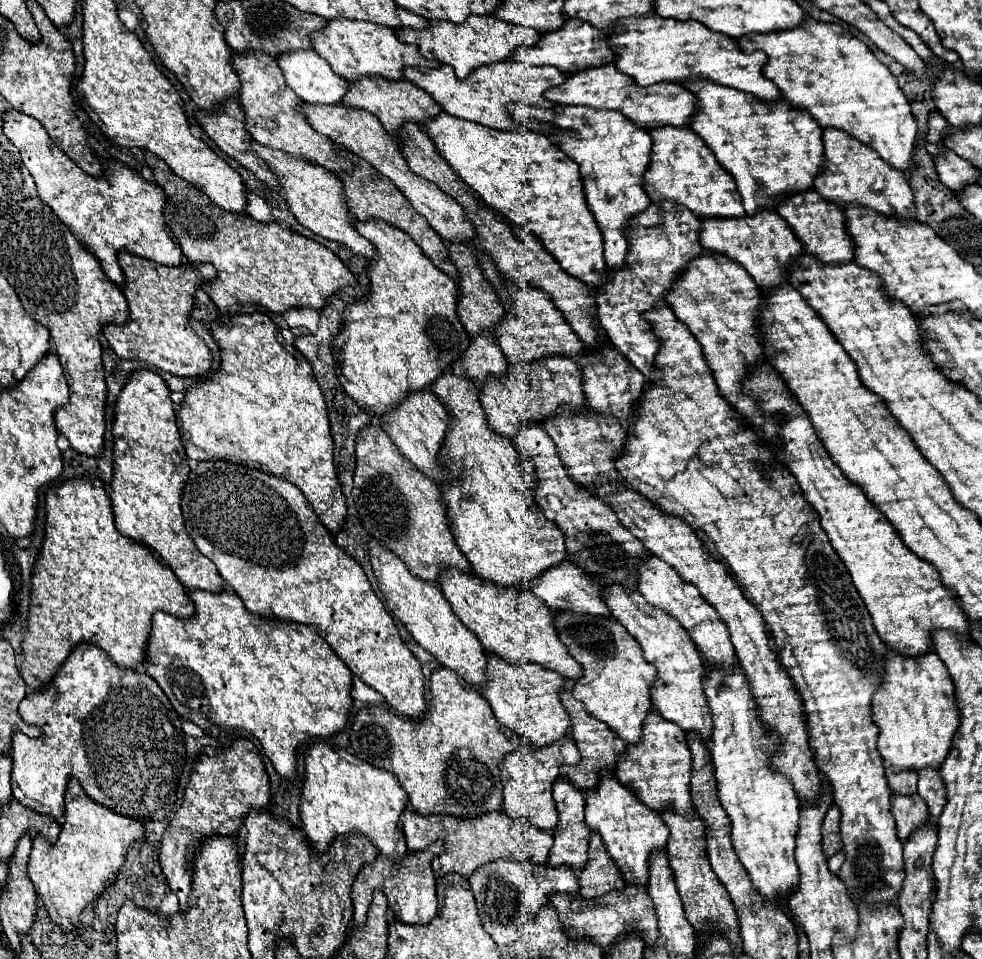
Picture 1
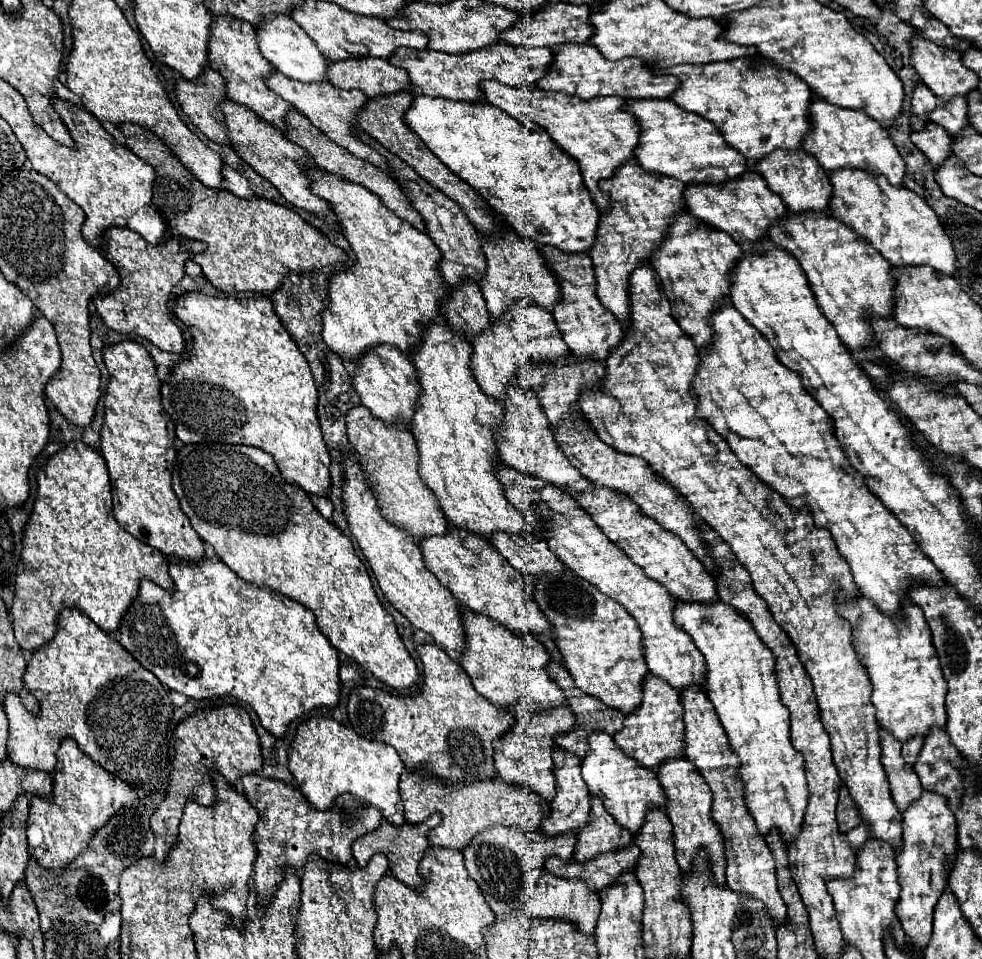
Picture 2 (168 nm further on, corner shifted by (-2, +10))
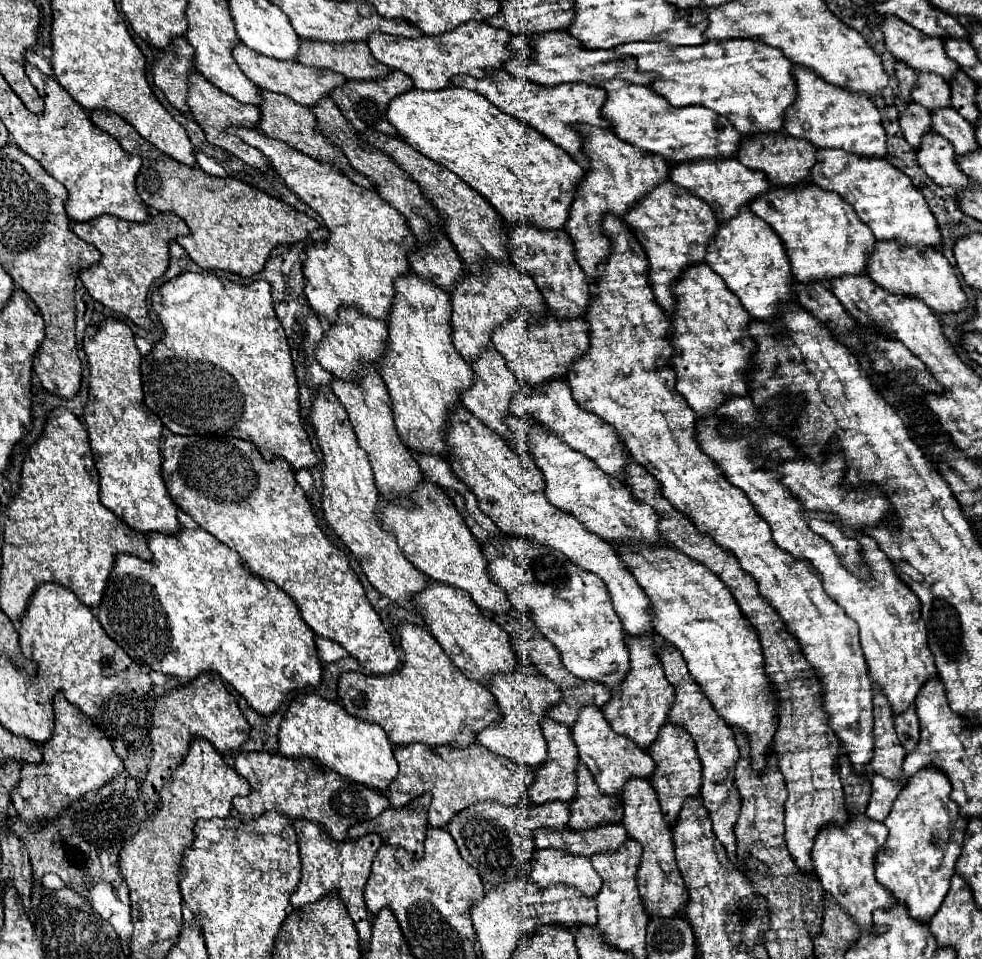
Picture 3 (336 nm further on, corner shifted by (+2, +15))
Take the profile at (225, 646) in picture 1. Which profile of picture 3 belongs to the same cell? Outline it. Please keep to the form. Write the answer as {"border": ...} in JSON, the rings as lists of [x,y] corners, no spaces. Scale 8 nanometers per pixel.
{"border":[[[182,529],[178,535],[164,535],[164,533],[150,533],[148,535],[148,547],[152,551],[152,561],[140,561],[132,555],[118,555],[116,559],[116,565],[114,565],[114,571],[110,575],[110,581],[108,581],[108,587],[106,587],[106,593],[104,593],[104,599],[98,607],[98,619],[102,623],[102,629],[138,663],[138,665],[146,665],[148,669],[152,671],[160,671],[164,675],[170,675],[170,677],[178,677],[182,681],[194,681],[196,677],[200,677],[202,673],[208,673],[208,671],[214,671],[222,677],[222,681],[230,683],[246,701],[248,705],[258,713],[258,715],[264,715],[264,717],[270,717],[272,713],[278,711],[278,707],[284,703],[286,695],[290,691],[294,691],[296,687],[302,689],[302,687],[318,687],[320,681],[322,681],[322,663],[320,663],[320,657],[318,657],[318,649],[316,649],[316,635],[314,631],[304,623],[302,615],[300,615],[300,609],[298,605],[292,601],[290,595],[286,595],[282,589],[278,589],[272,581],[264,581],[260,579],[258,575],[254,575],[240,559],[238,553],[234,553],[230,547],[226,547],[224,543],[220,543],[216,537],[212,537],[208,531],[204,529],[196,529],[196,531],[190,531],[190,529]]]}

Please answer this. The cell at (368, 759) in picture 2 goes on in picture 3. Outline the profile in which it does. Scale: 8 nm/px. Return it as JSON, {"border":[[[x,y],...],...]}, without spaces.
{"border":[[[318,695],[296,697],[280,725],[278,751],[288,759],[312,759],[318,767],[326,767],[346,779],[362,783],[370,789],[386,793],[398,775],[394,749],[380,725],[364,723],[344,713],[338,703],[326,701]]]}

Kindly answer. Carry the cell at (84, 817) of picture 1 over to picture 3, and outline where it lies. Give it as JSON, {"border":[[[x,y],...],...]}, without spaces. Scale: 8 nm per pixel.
{"border":[[[62,693],[54,697],[56,731],[44,745],[42,765],[22,765],[20,787],[12,791],[12,805],[18,817],[28,825],[42,825],[42,821],[54,821],[72,803],[80,801],[86,793],[102,789],[124,771],[122,759],[116,755],[112,743],[98,733],[86,715],[82,715]]]}

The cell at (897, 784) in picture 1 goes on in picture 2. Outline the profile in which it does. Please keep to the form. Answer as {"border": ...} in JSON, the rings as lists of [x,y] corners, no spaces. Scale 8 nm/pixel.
{"border":[[[914,738],[914,742],[906,742],[906,746],[902,746],[902,756],[910,766],[914,766],[914,762],[922,750],[922,742],[924,742],[924,738]]]}

